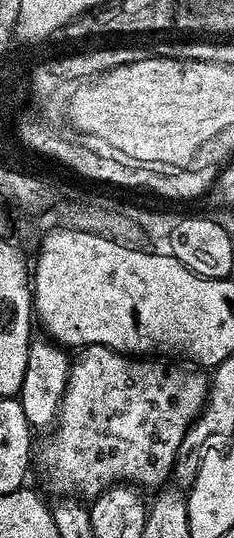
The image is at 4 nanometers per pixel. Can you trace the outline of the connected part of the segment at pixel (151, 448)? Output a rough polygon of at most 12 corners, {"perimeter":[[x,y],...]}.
{"perimeter":[[89,346],[37,450],[55,496],[162,487],[208,375]]}

